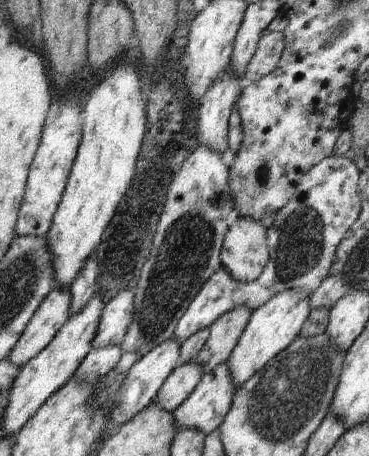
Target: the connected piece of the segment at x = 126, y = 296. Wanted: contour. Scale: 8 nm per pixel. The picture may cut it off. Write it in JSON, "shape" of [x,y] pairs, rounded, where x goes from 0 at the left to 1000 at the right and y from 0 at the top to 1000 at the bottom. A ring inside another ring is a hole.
{"shape":[[[360,634],[322,640],[276,682],[263,730],[249,748],[252,763],[325,759],[360,704],[360,684]]]}

